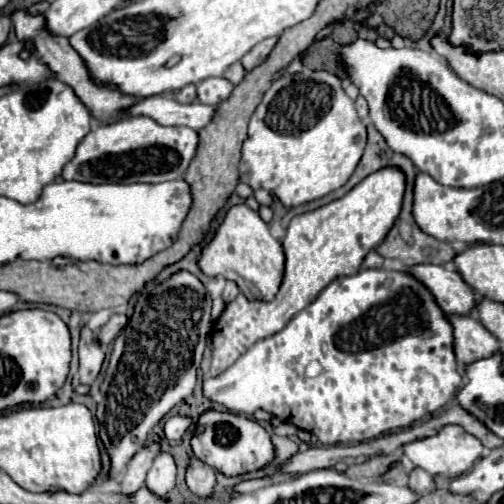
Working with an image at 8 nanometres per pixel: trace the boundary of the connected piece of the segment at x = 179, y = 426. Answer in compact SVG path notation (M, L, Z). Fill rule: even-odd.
M172 416L172 418L168 418L166 424L164 424L164 438L166 438L166 442L170 442L170 444L178 442L182 438L182 434L188 430L190 424L192 422L188 418L184 418L184 416Z

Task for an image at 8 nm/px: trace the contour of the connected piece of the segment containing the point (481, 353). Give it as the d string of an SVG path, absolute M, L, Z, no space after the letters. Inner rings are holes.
M450 314L448 322L454 330L454 352L458 366L464 366L464 362L474 362L476 358L486 358L492 350L500 350L496 338L476 318Z

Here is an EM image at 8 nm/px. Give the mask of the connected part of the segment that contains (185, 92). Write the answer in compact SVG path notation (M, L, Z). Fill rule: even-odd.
M188 84L188 86L184 86L182 90L178 90L176 92L176 96L174 96L180 104L190 104L190 102L196 102L196 86L194 84Z

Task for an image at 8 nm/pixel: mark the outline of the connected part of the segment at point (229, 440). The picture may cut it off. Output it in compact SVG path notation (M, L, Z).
M206 410L196 420L196 432L190 440L192 452L196 458L212 466L214 470L226 476L240 476L244 472L258 470L266 466L274 458L274 448L270 442L270 434L252 418L232 412Z

